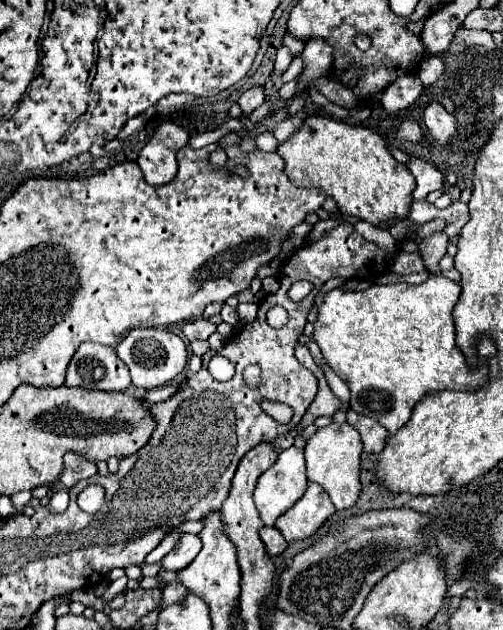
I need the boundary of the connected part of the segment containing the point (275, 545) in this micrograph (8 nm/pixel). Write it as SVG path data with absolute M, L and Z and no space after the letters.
M263 527L259 531L259 535L261 535L261 541L263 541L265 551L267 551L269 557L275 557L275 555L279 555L279 553L283 553L287 549L287 541L279 535L279 529Z

